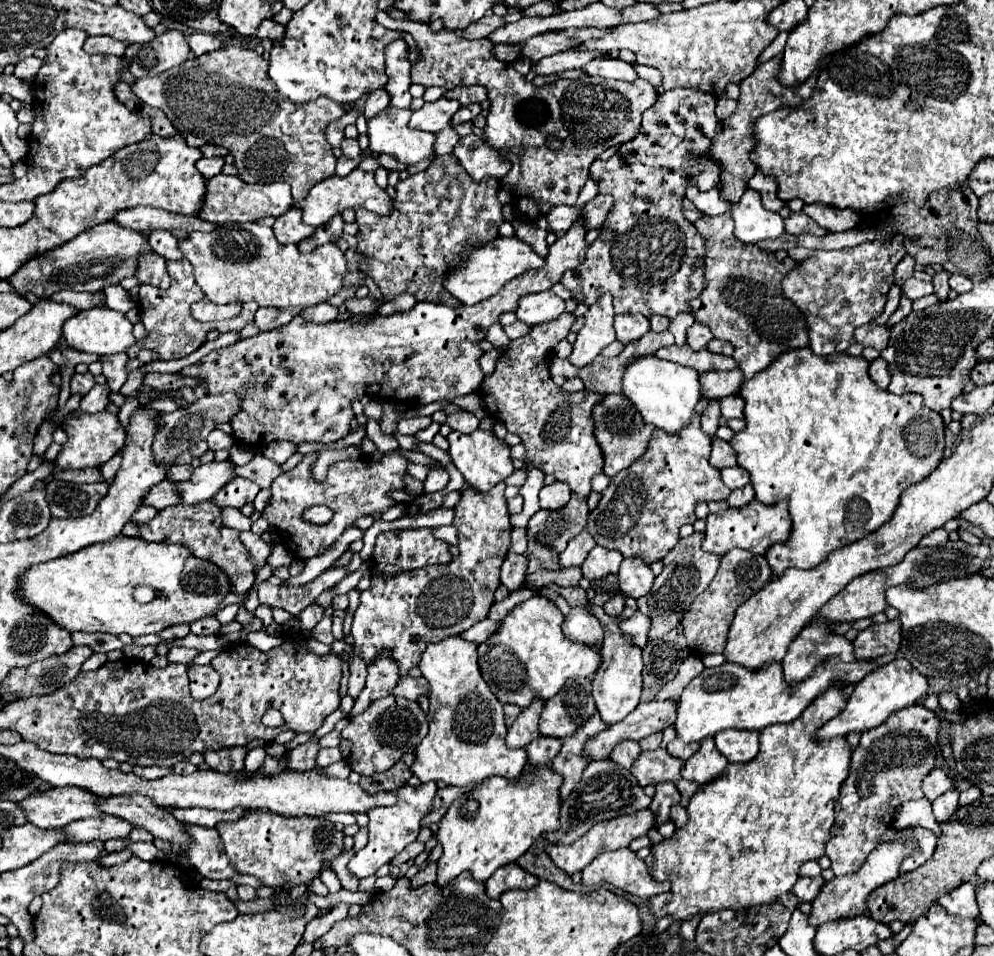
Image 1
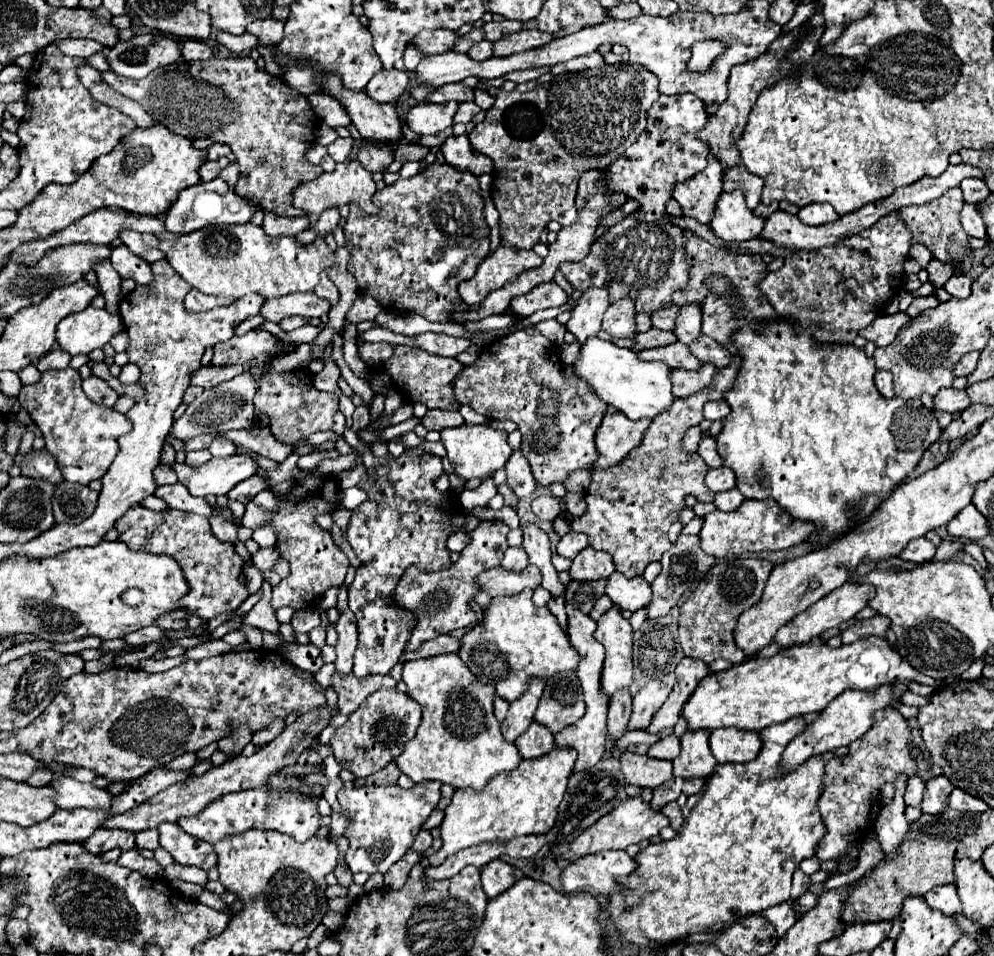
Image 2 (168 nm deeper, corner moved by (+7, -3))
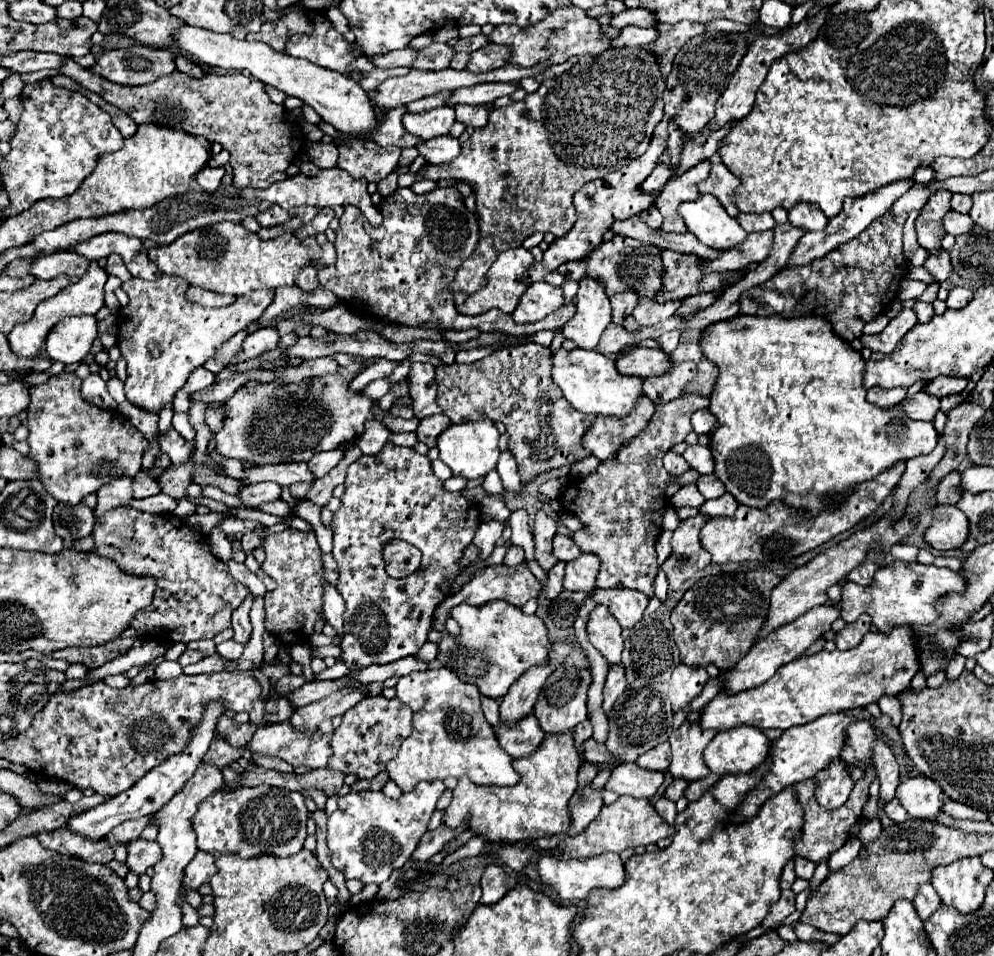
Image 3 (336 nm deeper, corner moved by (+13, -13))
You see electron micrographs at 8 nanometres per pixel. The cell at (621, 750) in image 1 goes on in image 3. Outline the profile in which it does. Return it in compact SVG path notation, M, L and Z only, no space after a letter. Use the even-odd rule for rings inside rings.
M623 664L619 666L609 666L609 674L605 680L605 700L603 700L603 710L611 712L615 700L625 692L627 680L625 680L625 672L623 672Z

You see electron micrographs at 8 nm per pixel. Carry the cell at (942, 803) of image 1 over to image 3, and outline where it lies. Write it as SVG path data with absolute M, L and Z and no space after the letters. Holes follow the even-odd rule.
M927 776L903 780L901 786L897 786L897 800L905 806L911 818L931 818L943 806L939 784Z

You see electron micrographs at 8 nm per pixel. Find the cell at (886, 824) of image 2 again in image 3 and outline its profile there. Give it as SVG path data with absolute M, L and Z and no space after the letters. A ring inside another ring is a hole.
M879 736L875 746L873 746L873 766L877 770L877 776L881 780L881 798L885 802L895 798L895 790L899 786L899 770L897 770L897 762L895 756L891 752L891 748L885 744L885 740Z

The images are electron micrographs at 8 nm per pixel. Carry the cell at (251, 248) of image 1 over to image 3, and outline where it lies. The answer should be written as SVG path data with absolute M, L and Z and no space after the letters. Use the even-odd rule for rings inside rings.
M219 222L201 230L187 232L167 246L149 250L153 260L163 274L173 274L185 278L191 286L201 286L205 290L241 296L249 290L275 290L279 286L295 284L295 276L307 262L321 258L321 248L313 236L299 240L295 234L281 234L273 240L261 240L255 232L245 230L241 224Z

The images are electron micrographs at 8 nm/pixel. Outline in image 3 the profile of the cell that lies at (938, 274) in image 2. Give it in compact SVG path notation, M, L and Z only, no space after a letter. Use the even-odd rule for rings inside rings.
M941 248L937 254L929 254L923 266L937 278L937 282L947 280L949 278L949 272L951 272L951 262L949 262L947 250Z

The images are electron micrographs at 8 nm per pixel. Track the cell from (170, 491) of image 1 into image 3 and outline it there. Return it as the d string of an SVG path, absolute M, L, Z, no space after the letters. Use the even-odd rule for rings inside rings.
M229 516L229 518L225 518L223 522L221 522L221 530L225 532L225 534L245 534L245 532L249 532L249 530L255 530L255 528L261 528L263 524L261 522L257 522L257 520L239 520L239 518L233 518L233 516Z

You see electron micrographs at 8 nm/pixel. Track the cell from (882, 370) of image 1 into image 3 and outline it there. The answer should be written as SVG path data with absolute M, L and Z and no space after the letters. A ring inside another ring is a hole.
M871 388L867 390L867 400L879 408L891 408L907 398L907 390L883 390L883 388Z

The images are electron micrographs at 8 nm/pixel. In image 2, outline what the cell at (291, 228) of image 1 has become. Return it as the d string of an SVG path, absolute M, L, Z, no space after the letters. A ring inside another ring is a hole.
M265 212L265 222L263 230L267 236L279 238L279 236L297 236L299 232L309 228L309 218L299 216L299 218L285 218L285 216L275 216L271 212Z

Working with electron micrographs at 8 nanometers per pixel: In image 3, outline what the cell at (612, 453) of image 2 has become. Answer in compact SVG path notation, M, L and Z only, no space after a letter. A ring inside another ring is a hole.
M645 396L641 404L637 402L629 418L595 418L591 430L585 432L583 446L603 462L617 454L625 440L635 438L649 424L653 412L655 404Z

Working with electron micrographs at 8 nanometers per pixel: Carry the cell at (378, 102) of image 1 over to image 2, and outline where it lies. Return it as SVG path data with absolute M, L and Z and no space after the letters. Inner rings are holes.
M379 70L375 78L367 84L367 96L371 96L375 102L395 102L405 90L407 90L409 78L405 72L393 70Z

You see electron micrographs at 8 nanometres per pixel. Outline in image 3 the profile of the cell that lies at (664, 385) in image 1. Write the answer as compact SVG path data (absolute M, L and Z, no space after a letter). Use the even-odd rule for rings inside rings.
M559 348L551 352L551 378L561 388L563 396L569 400L569 404L585 414L603 414L603 416L627 416L637 400L641 398L641 378L633 376L621 376L615 370L615 360L603 354L597 354L595 350L581 350L575 348L571 352Z

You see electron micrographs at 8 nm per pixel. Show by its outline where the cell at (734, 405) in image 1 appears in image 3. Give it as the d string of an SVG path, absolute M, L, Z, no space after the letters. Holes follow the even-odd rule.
M697 410L691 416L691 424L693 424L695 434L709 434L709 432L713 432L713 428L717 424L717 418L709 410Z

